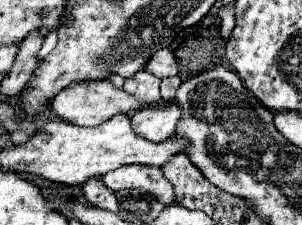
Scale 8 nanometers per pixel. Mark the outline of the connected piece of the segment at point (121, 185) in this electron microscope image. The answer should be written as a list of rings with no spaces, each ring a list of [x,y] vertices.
[[[122,166],[114,172],[100,176],[100,182],[110,190],[146,190],[156,194],[162,204],[174,204],[174,190],[162,176],[160,168]]]

